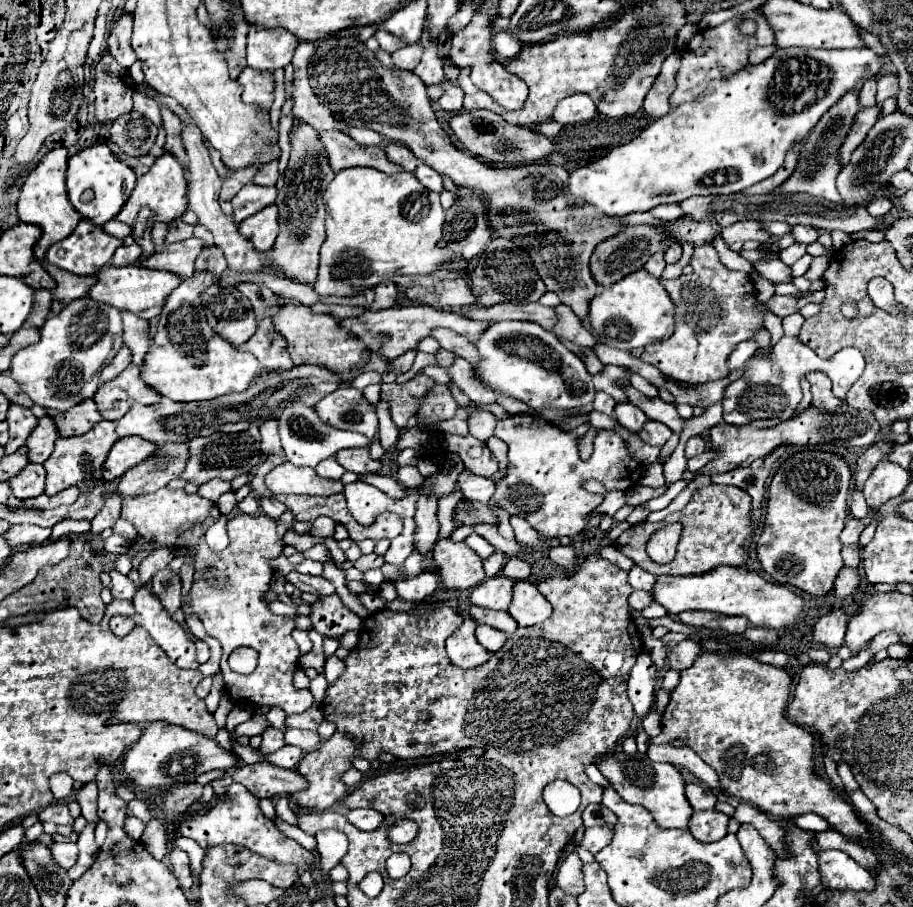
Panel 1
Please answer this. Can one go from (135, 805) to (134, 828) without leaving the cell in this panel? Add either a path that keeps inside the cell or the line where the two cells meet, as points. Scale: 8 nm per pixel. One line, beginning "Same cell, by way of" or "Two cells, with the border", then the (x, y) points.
Two cells, with the border (127, 817), (138, 817), (145, 825)

